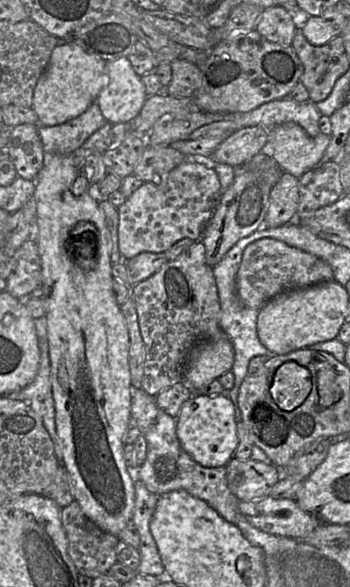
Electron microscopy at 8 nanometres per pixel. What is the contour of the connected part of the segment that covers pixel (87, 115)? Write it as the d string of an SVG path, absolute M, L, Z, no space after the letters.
M94 102L74 119L56 126L38 125L37 130L45 156L70 155L106 123L98 104Z

